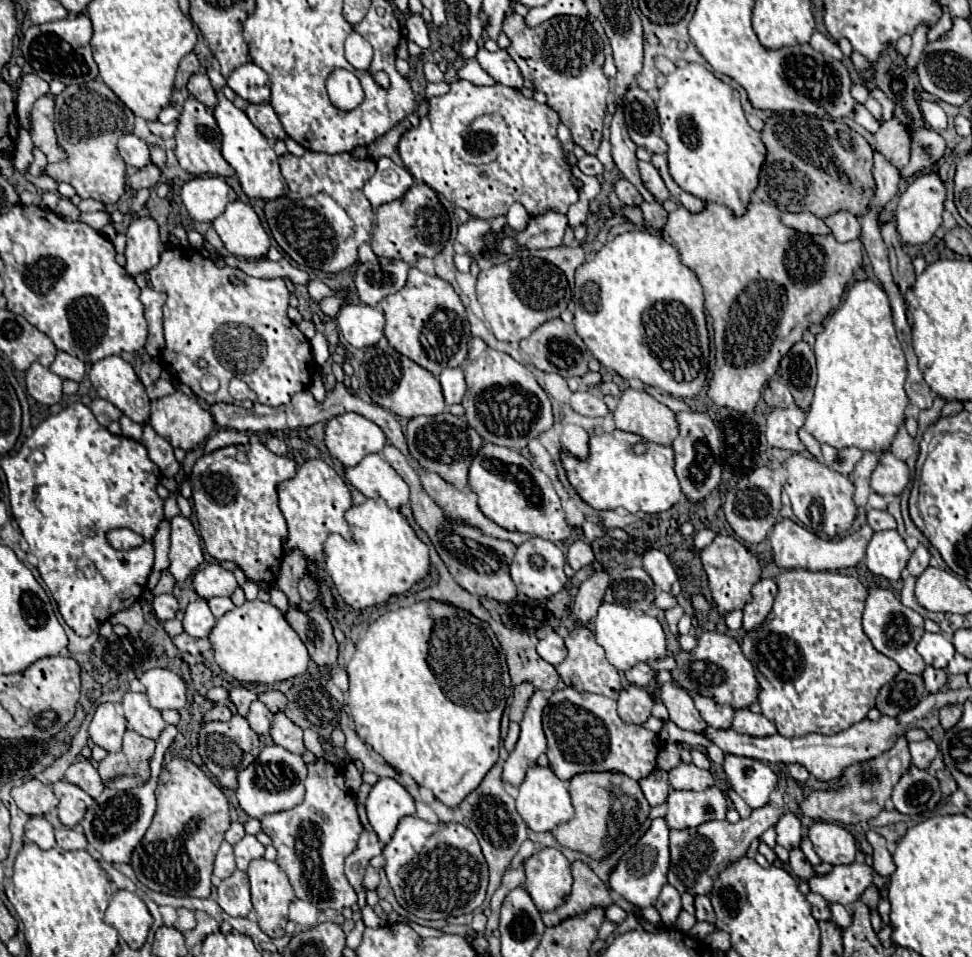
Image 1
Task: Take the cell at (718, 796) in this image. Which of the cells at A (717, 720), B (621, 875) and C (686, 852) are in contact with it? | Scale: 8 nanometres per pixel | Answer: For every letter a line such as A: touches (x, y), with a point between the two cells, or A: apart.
A: apart
B: touches (666, 823)
C: touches (697, 825)

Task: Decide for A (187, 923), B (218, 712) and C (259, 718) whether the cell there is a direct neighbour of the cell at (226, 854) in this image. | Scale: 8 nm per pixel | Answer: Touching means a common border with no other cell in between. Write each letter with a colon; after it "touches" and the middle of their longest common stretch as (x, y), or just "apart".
A: apart
B: apart
C: apart

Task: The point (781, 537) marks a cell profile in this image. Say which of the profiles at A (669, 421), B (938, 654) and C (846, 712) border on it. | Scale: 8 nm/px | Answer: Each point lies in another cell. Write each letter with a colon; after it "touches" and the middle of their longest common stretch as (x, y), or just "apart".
A: apart
B: apart
C: touches (814, 570)

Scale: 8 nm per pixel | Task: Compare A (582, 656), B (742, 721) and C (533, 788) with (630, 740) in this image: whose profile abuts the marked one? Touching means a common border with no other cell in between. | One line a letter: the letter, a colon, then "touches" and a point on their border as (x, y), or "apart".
A: touches (589, 691)
B: apart
C: touches (556, 775)

